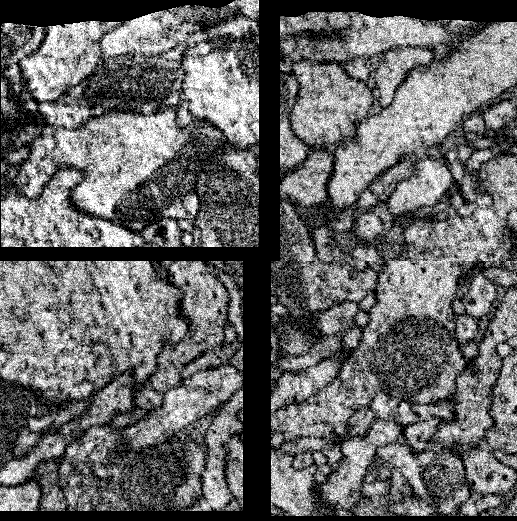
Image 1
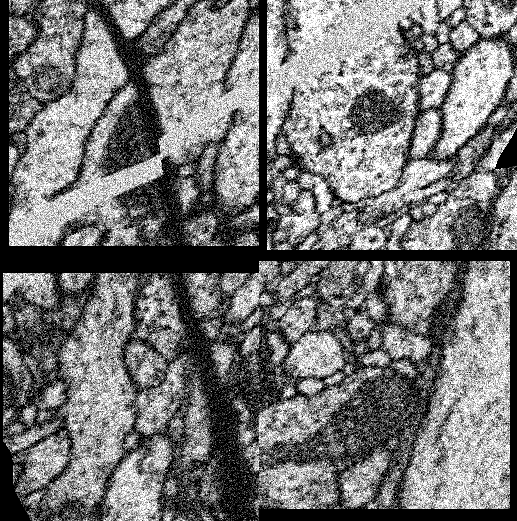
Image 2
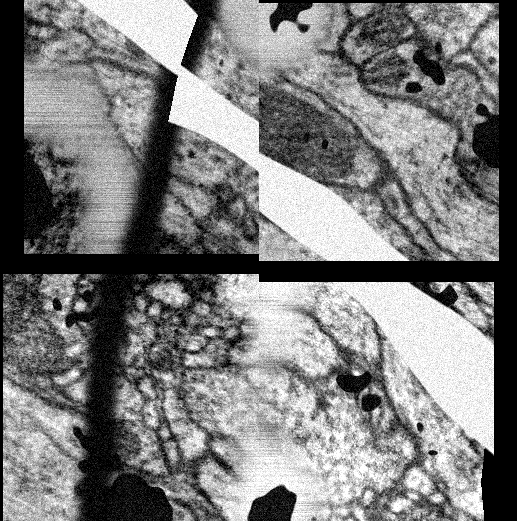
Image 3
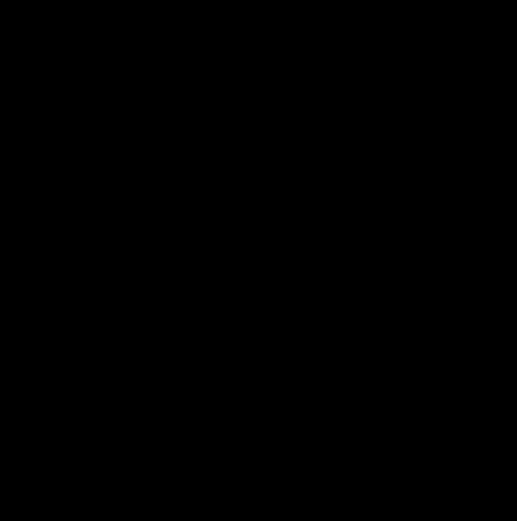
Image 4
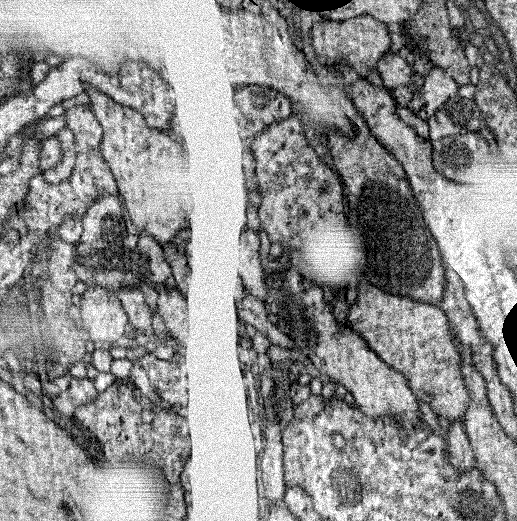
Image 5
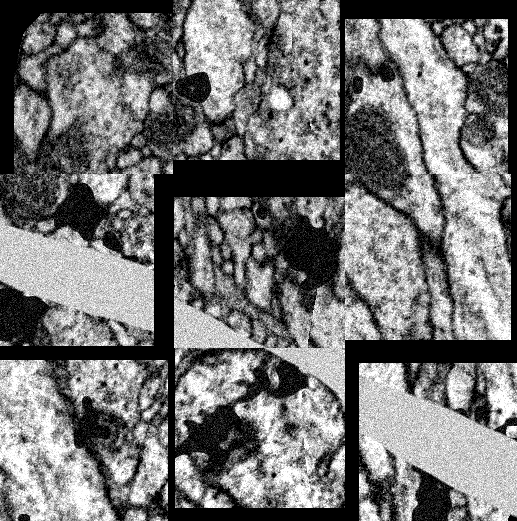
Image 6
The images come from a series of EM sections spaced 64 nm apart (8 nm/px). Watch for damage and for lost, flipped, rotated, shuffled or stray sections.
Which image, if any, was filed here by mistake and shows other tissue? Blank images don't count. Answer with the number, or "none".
1

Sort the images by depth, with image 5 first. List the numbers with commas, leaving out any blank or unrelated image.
5, 3, 2, 6

